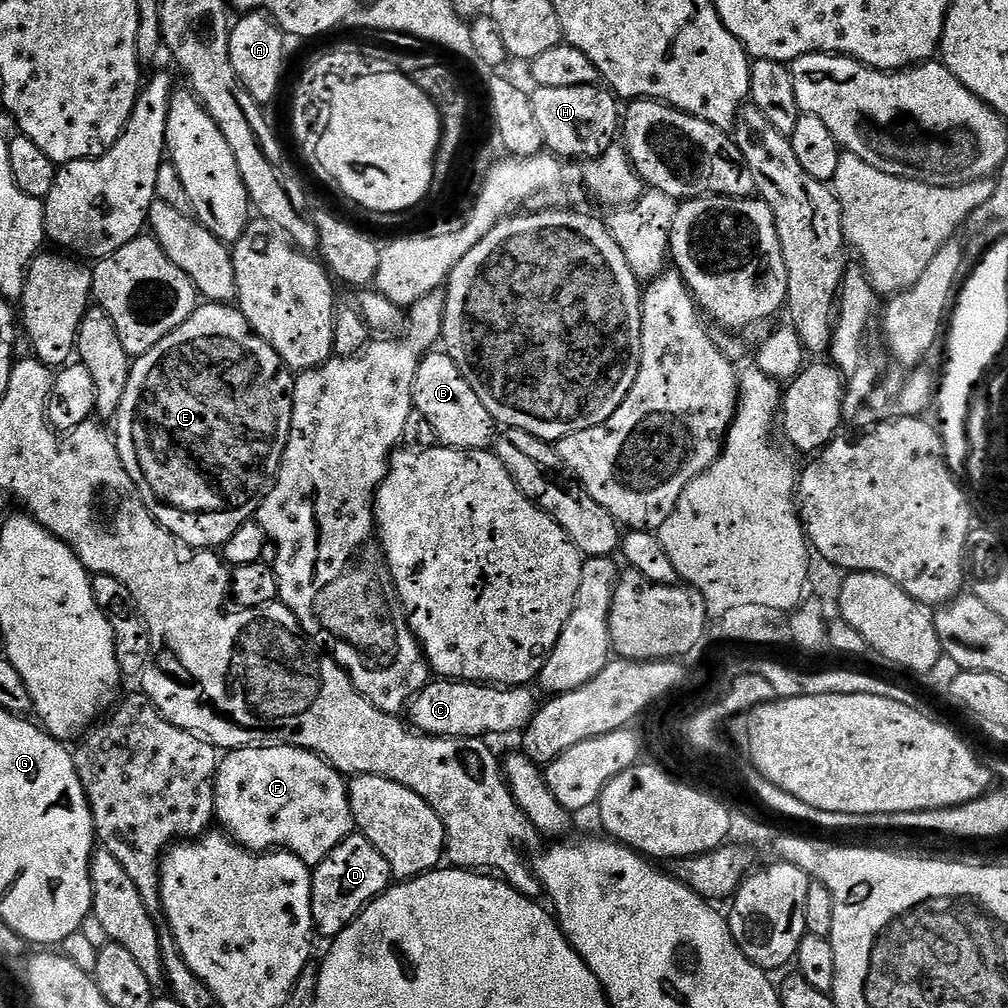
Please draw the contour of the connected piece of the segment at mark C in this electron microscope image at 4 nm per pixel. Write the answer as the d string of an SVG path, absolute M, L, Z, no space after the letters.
M436 678L413 698L406 716L411 727L426 736L484 738L504 736L507 732L520 734L528 727L538 707L537 693L532 690L528 686L493 686L471 680Z

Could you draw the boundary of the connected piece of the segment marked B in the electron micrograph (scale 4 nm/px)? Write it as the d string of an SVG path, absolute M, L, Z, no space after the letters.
M432 350L421 359L418 374L412 387L412 403L415 411L426 414L430 426L434 426L437 441L449 448L484 450L493 443L494 421L492 415L482 406L478 394L466 382L458 366L448 357L447 351Z

